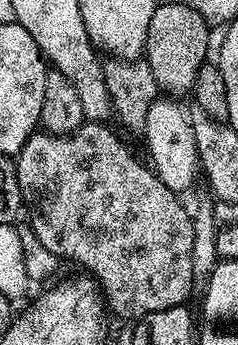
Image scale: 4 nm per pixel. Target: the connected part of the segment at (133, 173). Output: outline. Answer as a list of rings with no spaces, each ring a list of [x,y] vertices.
[[[86,122],[81,128],[71,132],[68,136],[54,136],[45,130],[35,131],[33,136],[24,142],[24,146],[18,151],[16,163],[18,166],[18,177],[20,178],[20,190],[22,191],[22,203],[28,213],[28,221],[36,237],[57,256],[59,261],[75,260],[82,268],[87,268],[91,277],[100,281],[105,295],[108,297],[109,307],[118,316],[123,316],[129,322],[137,321],[156,310],[168,310],[172,306],[183,306],[187,303],[190,292],[195,291],[194,275],[192,274],[192,238],[194,237],[194,222],[191,213],[181,204],[179,193],[168,190],[164,182],[154,172],[153,167],[141,164],[132,153],[126,149],[126,144],[113,132],[106,128],[102,122]]]

